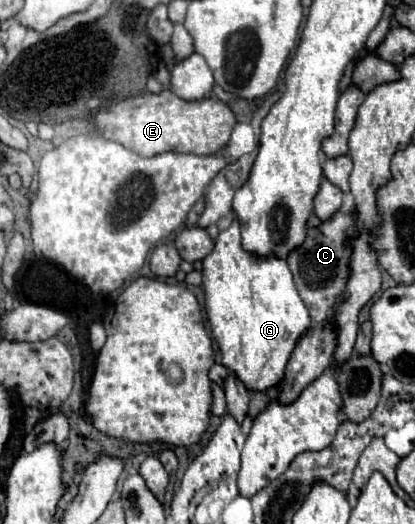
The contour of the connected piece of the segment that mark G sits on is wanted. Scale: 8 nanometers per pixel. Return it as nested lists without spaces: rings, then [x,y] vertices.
[[[239,222],[223,230],[213,252],[203,260],[205,310],[215,340],[221,348],[221,364],[231,370],[249,392],[265,392],[283,380],[285,366],[297,342],[311,328],[309,310],[303,304],[285,260],[261,260],[241,246]]]

